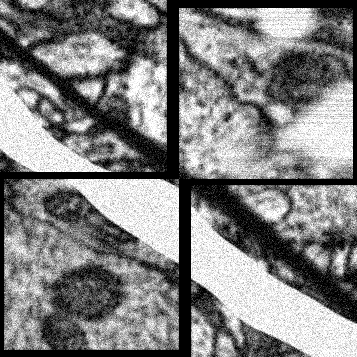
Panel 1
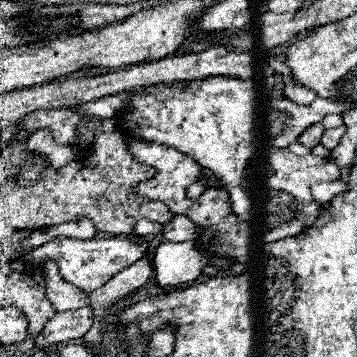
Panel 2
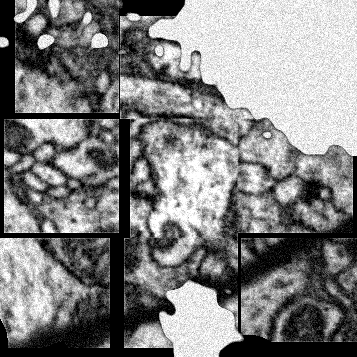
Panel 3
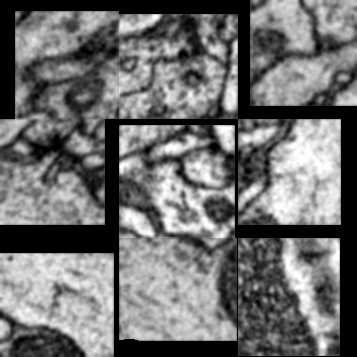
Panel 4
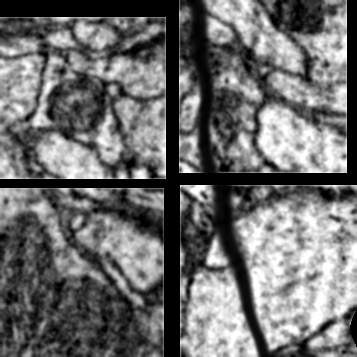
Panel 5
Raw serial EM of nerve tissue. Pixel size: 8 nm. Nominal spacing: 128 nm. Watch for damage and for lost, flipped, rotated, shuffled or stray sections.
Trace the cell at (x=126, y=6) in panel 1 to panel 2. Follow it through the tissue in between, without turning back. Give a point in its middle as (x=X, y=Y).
(x=233, y=13)

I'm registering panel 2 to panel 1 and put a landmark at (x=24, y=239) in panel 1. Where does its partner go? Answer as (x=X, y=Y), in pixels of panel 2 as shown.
(x=342, y=244)

